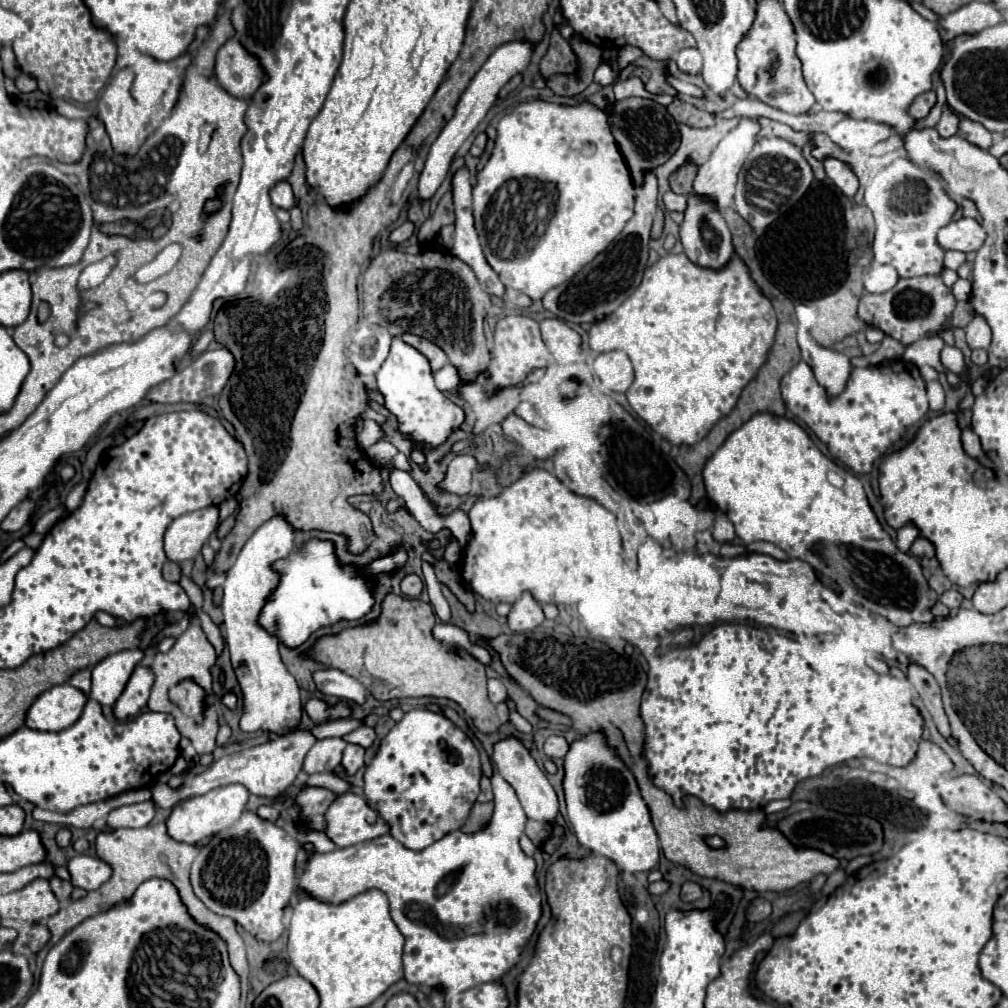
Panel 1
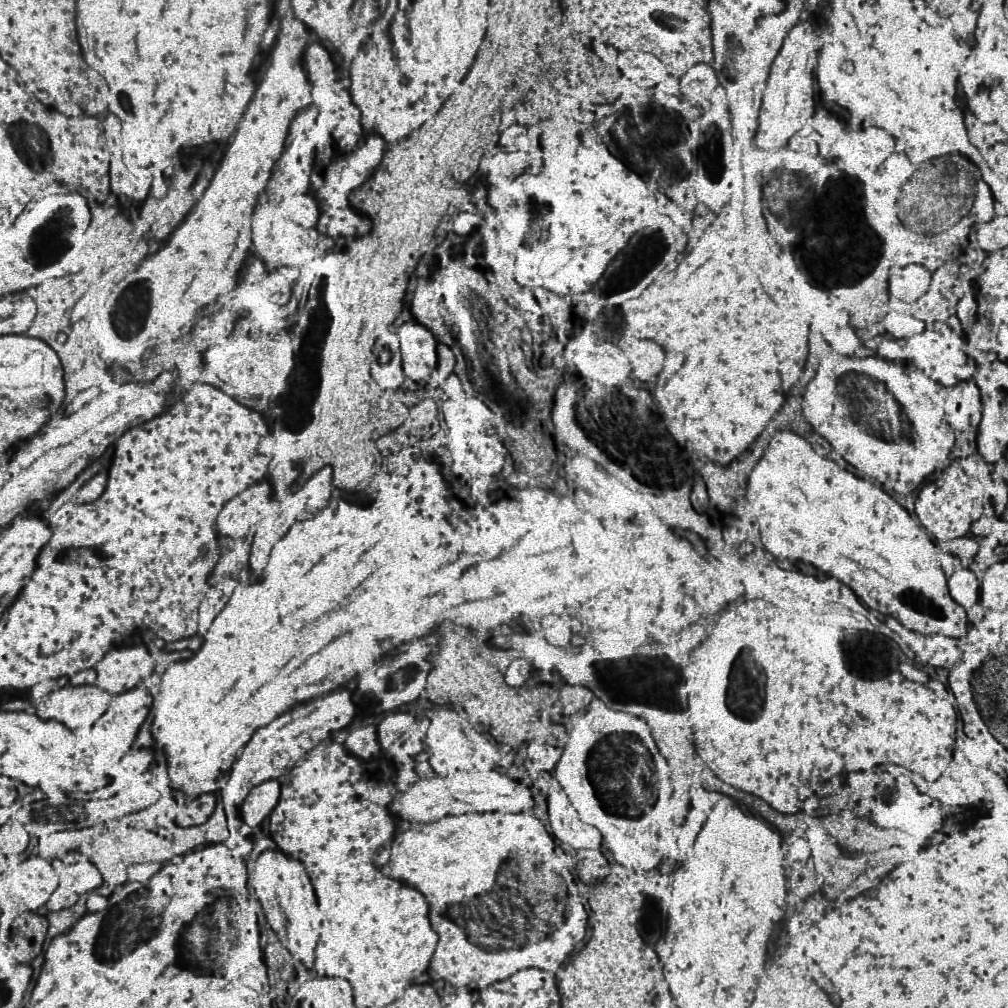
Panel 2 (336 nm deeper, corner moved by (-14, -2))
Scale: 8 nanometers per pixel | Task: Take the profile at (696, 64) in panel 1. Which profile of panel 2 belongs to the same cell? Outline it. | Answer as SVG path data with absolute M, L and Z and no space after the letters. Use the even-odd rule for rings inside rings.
M698 64L698 66L690 68L684 74L684 78L680 80L680 92L686 98L706 96L706 94L714 92L716 86L718 86L718 76L716 76L714 68L708 64Z

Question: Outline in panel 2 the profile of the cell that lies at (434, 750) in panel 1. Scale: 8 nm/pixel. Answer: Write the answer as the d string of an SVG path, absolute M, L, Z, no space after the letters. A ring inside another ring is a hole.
M440 710L432 718L432 728L424 738L424 746L430 752L434 772L440 776L472 768L470 742L452 710Z

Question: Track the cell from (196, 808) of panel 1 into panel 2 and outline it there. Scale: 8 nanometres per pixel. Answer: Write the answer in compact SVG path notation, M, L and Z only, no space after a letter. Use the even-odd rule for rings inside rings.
M266 780L250 790L240 807L242 821L256 830L268 818L272 808L280 798L280 784L276 780Z

